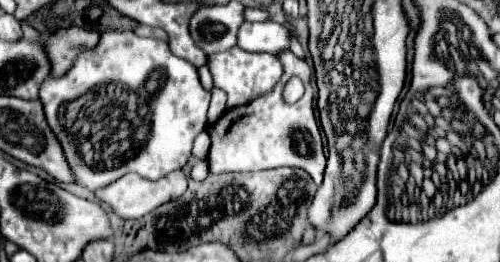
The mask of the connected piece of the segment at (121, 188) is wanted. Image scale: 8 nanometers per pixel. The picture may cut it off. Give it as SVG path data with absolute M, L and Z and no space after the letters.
M172 171L172 173L168 173L166 177L162 177L158 181L150 181L150 179L144 179L144 177L136 175L136 173L128 173L122 179L110 183L108 187L102 187L100 191L94 191L94 195L100 201L104 201L106 205L110 205L110 209L118 217L122 217L122 219L140 219L146 213L150 213L152 209L180 197L186 191L186 187L188 187L188 179L186 179L186 175L182 171Z

